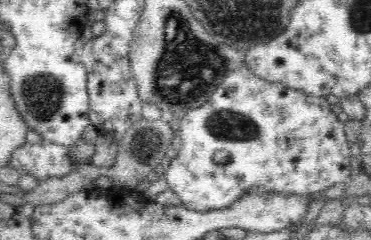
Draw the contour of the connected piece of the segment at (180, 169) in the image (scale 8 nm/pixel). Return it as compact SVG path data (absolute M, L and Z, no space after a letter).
M243 65L239 69L225 75L225 79L218 84L213 91L211 99L203 103L201 107L189 110L180 119L177 126L181 144L173 146L173 154L170 156L164 167L160 170L164 180L180 199L180 203L193 211L209 211L213 209L227 209L233 203L241 199L243 195L255 195L255 191L266 193L276 193L277 195L300 195L308 197L317 191L328 190L329 187L341 181L348 181L351 175L351 151L349 142L345 137L345 125L338 120L338 116L331 110L331 104L327 98L317 95L307 95L304 91L297 91L285 87L284 83L269 83L264 79L259 79L247 66Z

